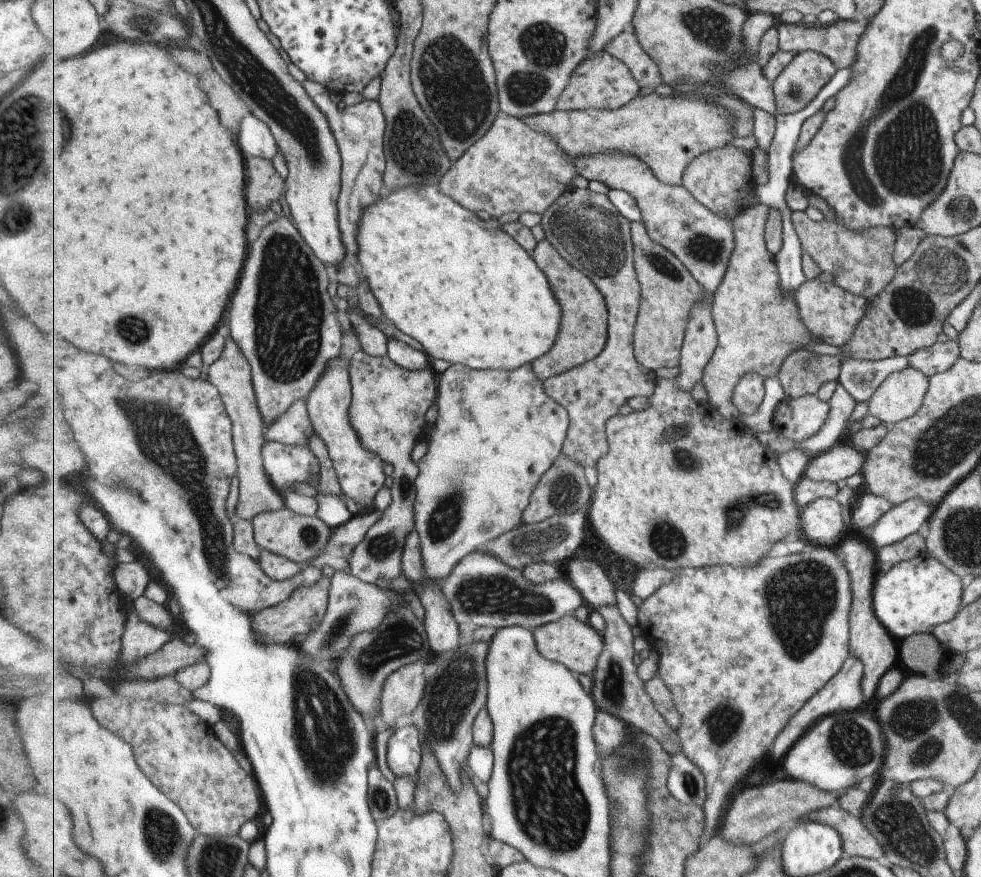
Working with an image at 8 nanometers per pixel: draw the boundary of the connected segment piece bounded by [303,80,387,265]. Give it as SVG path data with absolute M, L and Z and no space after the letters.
M309 80L305 81L303 86L318 107L326 113L342 152L342 192L338 200L338 217L348 259L356 265L360 253L358 232L361 219L366 208L378 203L387 191L384 184L386 116L379 99L365 99L356 105L347 105L341 110L335 102L331 102L331 90L326 86Z

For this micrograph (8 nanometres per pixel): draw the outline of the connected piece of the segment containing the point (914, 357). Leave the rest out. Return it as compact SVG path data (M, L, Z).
M950 339L944 343L933 343L931 346L916 350L906 359L908 366L919 369L929 378L935 373L942 373L951 368L959 357L958 342Z

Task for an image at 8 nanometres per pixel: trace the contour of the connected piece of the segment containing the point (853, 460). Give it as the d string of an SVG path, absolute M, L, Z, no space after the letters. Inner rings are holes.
M853 445L832 446L824 453L813 457L807 465L803 476L812 481L839 482L851 474L860 472L864 464L865 452L861 452Z

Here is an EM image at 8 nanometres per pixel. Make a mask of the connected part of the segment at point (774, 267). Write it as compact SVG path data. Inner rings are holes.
M757 203L733 222L736 245L725 278L715 292L712 304L712 313L718 332L718 345L711 362L706 366L702 382L708 393L710 406L717 409L727 419L739 420L741 418L742 412L734 403L734 390L745 375L757 373L765 380L775 378L789 356L799 349L809 347L812 342L816 341L800 315L796 292L784 291L780 287L781 275L778 262L766 243L769 215L769 206Z

